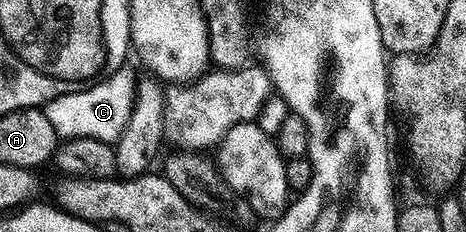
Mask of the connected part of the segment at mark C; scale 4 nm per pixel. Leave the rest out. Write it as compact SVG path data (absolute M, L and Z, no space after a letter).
M122 67L92 85L90 89L59 95L43 106L47 123L55 127L58 138L61 139L86 137L115 143L121 138L131 119L133 101L137 98L138 80L138 74L133 74L129 67Z

